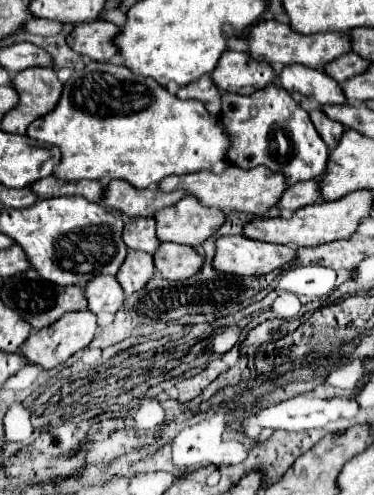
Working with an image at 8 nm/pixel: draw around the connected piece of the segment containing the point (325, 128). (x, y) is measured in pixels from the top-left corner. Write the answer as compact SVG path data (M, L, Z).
M311 109L311 111L309 111L309 117L311 117L315 129L319 131L321 139L329 145L329 149L335 149L335 145L337 145L337 141L341 139L345 127L339 125L339 121L331 121L321 109Z

